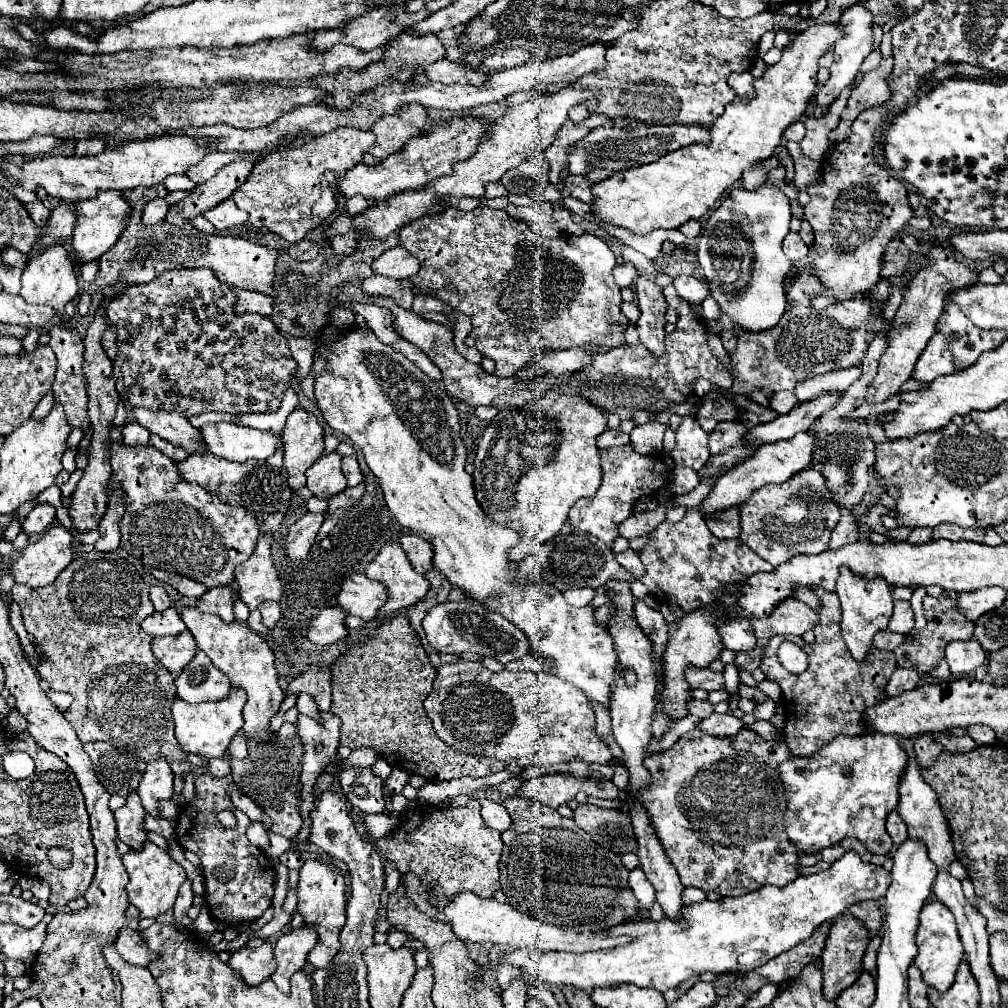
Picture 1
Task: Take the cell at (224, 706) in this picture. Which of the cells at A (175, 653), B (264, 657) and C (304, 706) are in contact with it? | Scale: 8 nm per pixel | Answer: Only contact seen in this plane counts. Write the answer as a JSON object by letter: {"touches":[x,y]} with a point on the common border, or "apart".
{"A":"apart","B":{"touches":[244,704]},"C":"apart"}

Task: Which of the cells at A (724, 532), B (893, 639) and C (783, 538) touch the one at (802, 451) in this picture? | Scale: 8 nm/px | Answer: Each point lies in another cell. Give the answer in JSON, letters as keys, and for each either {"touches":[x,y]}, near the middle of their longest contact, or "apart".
{"A":{"touches":[721,510]},"B":"apart","C":{"touches":[772,483]}}

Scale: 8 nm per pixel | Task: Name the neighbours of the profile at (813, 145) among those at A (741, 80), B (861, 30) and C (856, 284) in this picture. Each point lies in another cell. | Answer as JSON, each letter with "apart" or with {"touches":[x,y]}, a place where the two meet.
{"A":"apart","B":{"touches":[830,104]},"C":{"touches":[826,152]}}

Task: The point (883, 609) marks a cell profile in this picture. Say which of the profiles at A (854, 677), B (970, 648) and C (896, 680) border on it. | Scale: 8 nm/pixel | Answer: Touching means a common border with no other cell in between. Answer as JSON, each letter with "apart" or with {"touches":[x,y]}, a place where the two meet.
{"A":{"touches":[841,633]},"B":"apart","C":"apart"}

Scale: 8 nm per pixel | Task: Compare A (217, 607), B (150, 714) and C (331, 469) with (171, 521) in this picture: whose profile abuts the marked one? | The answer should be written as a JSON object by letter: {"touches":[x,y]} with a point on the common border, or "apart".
{"A":{"touches":[220,585]},"B":{"touches":[131,555]},"C":"apart"}

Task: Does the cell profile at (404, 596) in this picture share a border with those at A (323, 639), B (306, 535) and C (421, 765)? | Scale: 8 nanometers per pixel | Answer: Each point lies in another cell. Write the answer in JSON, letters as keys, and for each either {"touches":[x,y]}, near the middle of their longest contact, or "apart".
{"A":"apart","B":"apart","C":{"touches":[394,614]}}

